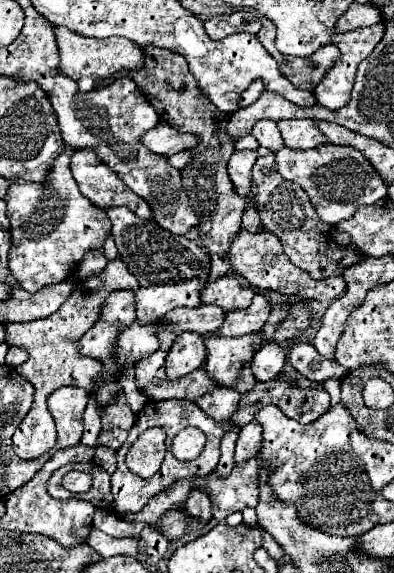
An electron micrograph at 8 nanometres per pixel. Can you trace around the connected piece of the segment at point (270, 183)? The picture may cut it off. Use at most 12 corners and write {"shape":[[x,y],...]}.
{"shape":[[256,160],[254,198],[264,228],[314,280],[364,260],[308,194]]}

